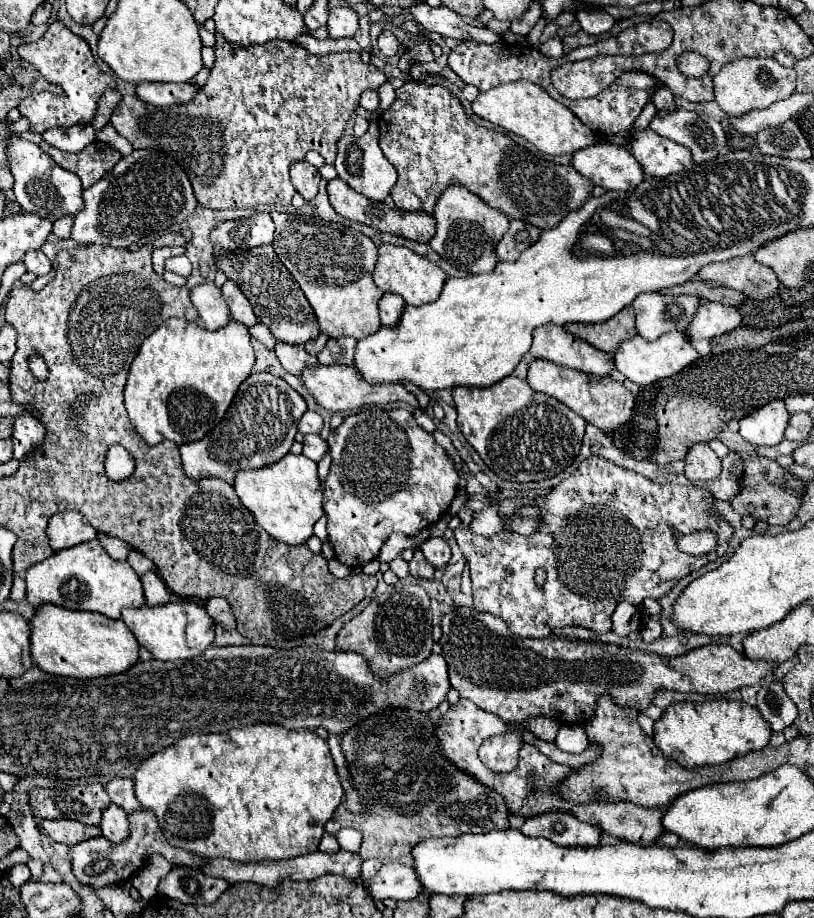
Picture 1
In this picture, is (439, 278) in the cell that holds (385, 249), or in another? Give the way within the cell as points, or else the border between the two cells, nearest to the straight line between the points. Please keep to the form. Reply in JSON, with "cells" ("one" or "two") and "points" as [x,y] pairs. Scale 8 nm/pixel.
{"cells":"one","points":[[395,254],[412,276]]}

